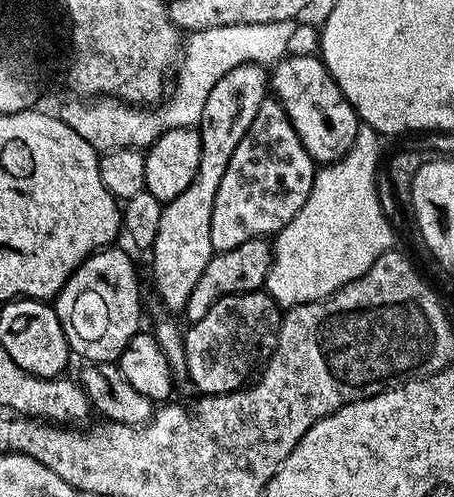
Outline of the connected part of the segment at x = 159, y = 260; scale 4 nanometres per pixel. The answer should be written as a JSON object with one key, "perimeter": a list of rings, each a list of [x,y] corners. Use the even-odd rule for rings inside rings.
{"perimeter":[[[247,62],[234,68],[234,72],[226,72],[226,76],[210,88],[210,96],[206,96],[206,108],[202,108],[198,127],[202,140],[198,172],[194,172],[190,188],[186,188],[182,196],[174,196],[174,200],[164,206],[158,236],[150,251],[152,282],[160,297],[159,305],[169,312],[183,312],[190,300],[190,292],[194,292],[194,284],[198,284],[206,264],[210,264],[214,253],[210,244],[210,215],[214,212],[218,184],[222,184],[222,176],[226,176],[226,164],[230,164],[234,148],[238,148],[242,136],[246,136],[246,128],[250,128],[262,100],[269,94],[269,71],[254,62]]]}

